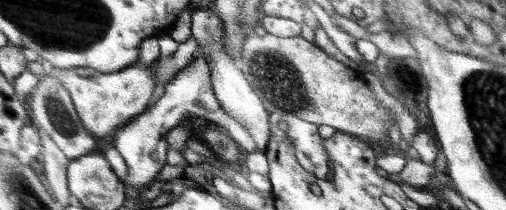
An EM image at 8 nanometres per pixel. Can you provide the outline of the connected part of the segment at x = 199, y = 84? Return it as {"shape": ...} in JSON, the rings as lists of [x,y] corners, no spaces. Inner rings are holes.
{"shape":[[[196,51],[195,59],[179,70],[179,73],[165,85],[164,94],[144,113],[132,118],[126,125],[114,131],[113,145],[122,155],[128,167],[128,176],[124,178],[125,188],[142,188],[158,175],[166,164],[166,152],[168,152],[168,142],[165,141],[168,132],[176,126],[184,124],[190,118],[202,118],[216,123],[220,129],[227,132],[230,139],[238,143],[244,150],[254,152],[258,150],[250,134],[234,122],[232,118],[226,116],[226,112],[220,108],[218,99],[215,97],[211,83],[210,67],[206,62],[203,52]]]}

